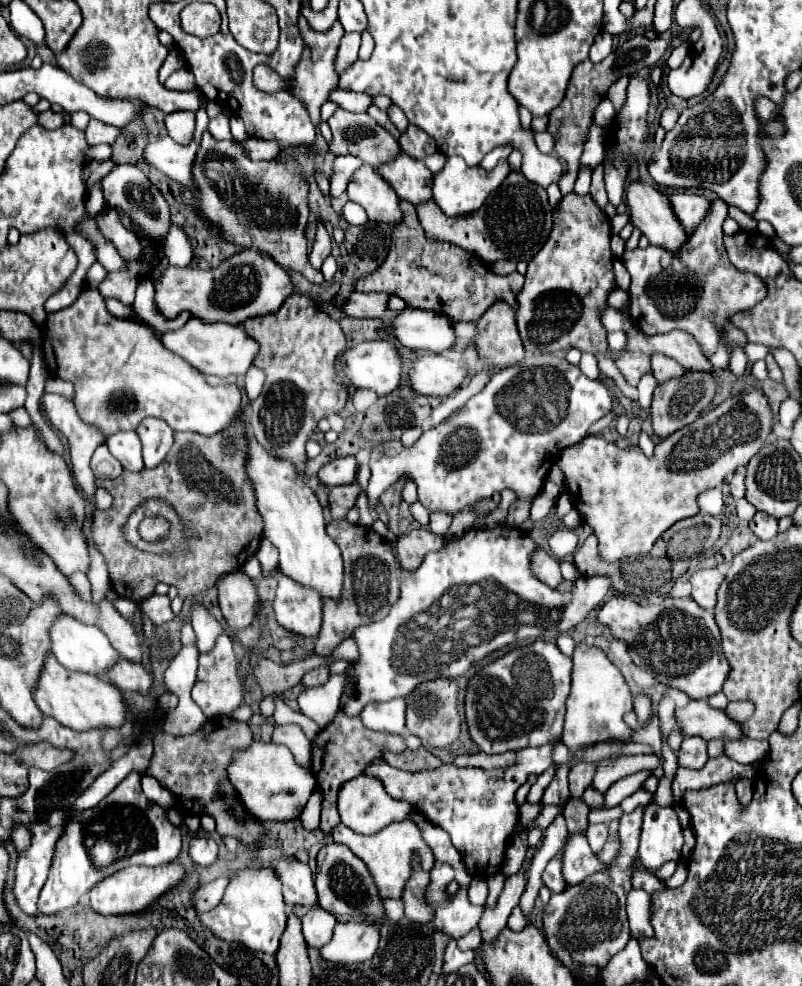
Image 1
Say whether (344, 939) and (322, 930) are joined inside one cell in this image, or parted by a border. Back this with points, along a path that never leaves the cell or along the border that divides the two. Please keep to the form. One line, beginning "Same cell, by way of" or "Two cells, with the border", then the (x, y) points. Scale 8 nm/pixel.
Two cells, with the border (318, 951), (322, 947), (324, 947), (326, 943), (329, 943), (332, 940), (337, 922)

